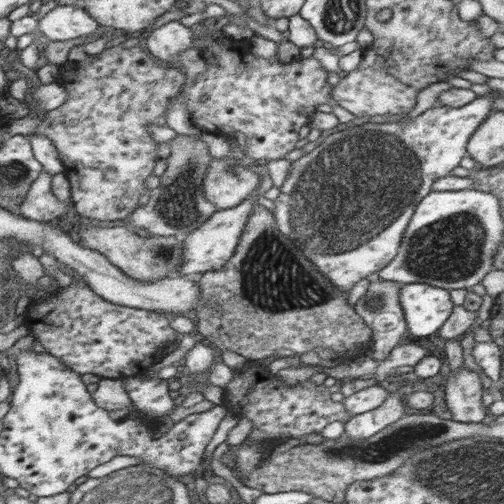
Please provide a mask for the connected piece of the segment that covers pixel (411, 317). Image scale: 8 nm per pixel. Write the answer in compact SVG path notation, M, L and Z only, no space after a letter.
M430 284L402 285L399 301L405 314L407 331L417 338L440 331L454 308L450 291Z

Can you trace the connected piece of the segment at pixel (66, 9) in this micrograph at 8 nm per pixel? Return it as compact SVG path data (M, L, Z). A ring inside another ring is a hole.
M58 5L39 19L38 32L44 34L45 40L66 41L71 38L80 38L80 36L90 36L92 32L98 30L99 25L99 21L94 20L91 13L85 10L82 5Z

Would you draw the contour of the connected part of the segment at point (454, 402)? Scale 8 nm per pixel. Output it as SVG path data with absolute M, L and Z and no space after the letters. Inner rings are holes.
M462 365L450 371L445 385L445 401L452 420L480 423L488 409L482 403L482 380L480 374Z

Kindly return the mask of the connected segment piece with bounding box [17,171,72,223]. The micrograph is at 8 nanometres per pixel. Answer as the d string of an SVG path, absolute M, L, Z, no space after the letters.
M44 171L44 176L32 184L32 192L28 192L28 200L24 200L24 208L19 208L17 213L30 220L44 221L60 217L66 213L71 201L61 203L52 194L51 182L54 175Z

